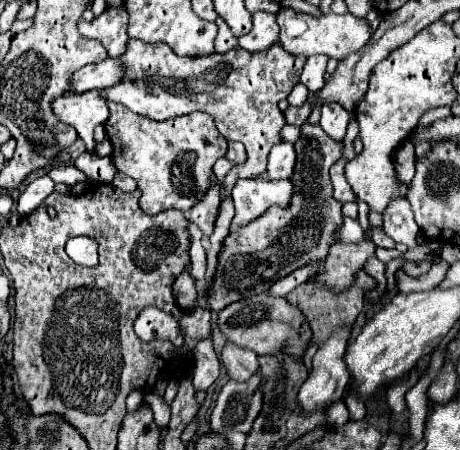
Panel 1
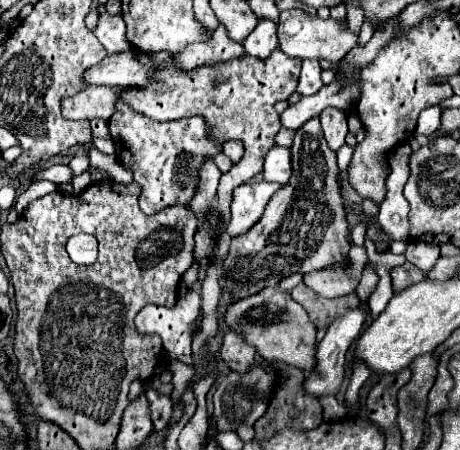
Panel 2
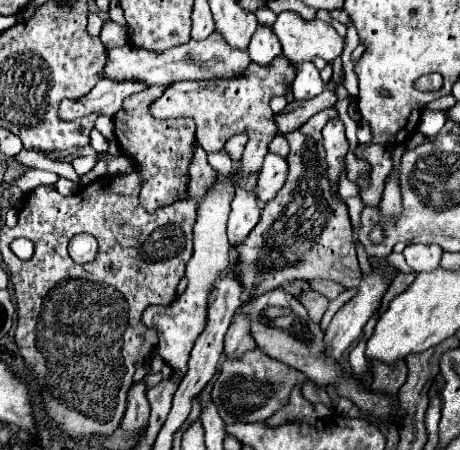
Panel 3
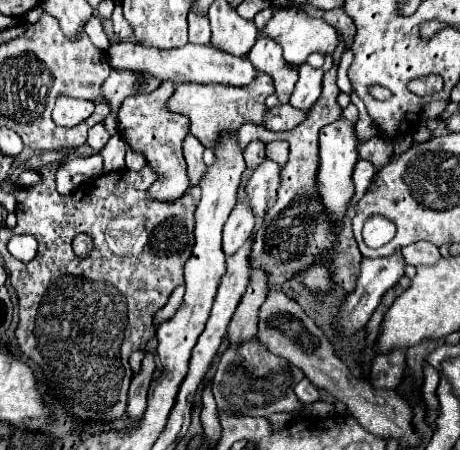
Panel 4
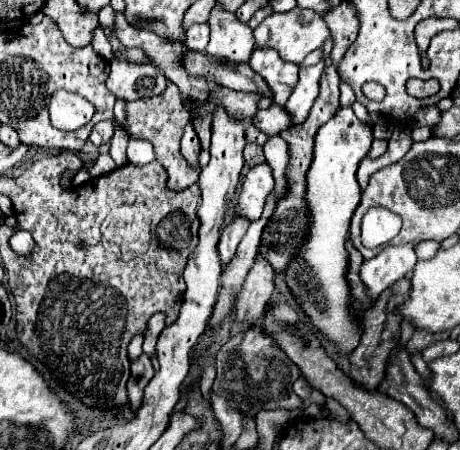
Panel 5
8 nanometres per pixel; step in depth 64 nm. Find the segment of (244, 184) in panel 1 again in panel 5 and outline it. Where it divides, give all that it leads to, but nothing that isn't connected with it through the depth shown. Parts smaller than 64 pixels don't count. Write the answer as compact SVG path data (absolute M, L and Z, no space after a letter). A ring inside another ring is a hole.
M240 214L232 216L232 220L224 228L222 238L220 238L220 244L218 244L218 252L220 252L222 262L228 262L234 256L234 252L236 252L240 240L244 238L248 226L250 226L250 222L246 220L246 216L240 216Z

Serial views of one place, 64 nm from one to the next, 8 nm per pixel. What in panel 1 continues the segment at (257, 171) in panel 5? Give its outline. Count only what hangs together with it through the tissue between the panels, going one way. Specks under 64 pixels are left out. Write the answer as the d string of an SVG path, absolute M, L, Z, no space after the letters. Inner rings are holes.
M282 142L276 144L276 148L272 148L272 154L268 158L268 176L272 180L280 180L280 178L290 178L296 166L296 150L294 144L290 142Z

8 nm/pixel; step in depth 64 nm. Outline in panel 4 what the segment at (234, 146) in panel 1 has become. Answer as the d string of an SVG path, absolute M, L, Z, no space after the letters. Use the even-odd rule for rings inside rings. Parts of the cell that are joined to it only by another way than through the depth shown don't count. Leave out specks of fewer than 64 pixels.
M332 66L330 72L324 74L322 82L322 96L310 110L304 124L296 126L292 132L274 132L265 129L261 125L248 122L237 132L238 144L244 150L252 141L262 140L268 143L274 140L286 140L290 144L290 158L286 162L286 170L282 170L282 186L278 190L278 200L274 206L266 210L264 222L256 228L252 236L252 250L250 250L250 266L252 270L262 268L268 278L268 288L288 282L300 272L308 270L320 256L326 256L330 262L330 278L336 286L340 286L344 292L354 292L358 274L360 274L360 260L362 254L358 250L358 244L352 236L352 224L350 218L344 216L340 224L334 224L328 220L328 214L324 212L324 206L320 204L318 196L318 166L320 166L320 148L318 148L318 132L322 126L334 122L340 118L342 110L336 104L336 96L340 94L336 86L336 66Z

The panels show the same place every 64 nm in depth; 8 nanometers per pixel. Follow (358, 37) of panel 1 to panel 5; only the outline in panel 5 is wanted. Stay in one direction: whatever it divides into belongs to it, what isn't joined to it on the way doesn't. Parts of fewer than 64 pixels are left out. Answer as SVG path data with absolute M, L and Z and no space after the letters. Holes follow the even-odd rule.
M296 6L290 12L274 12L272 16L268 16L254 30L254 38L256 38L256 46L260 46L260 48L264 48L264 46L276 48L286 62L300 64L312 50L322 48L322 44L330 38L330 28L322 20L322 16L318 16L316 12L302 10L302 8Z

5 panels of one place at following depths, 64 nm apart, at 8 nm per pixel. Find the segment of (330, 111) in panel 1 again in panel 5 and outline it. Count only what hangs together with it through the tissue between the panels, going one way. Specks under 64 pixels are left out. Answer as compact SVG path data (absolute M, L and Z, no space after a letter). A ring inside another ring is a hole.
M350 106L340 108L336 116L326 122L314 140L314 160L308 172L308 208L312 212L312 228L308 244L302 246L296 262L290 264L286 284L298 298L300 306L310 316L310 324L316 326L322 336L330 338L338 350L350 352L360 342L360 328L352 320L350 312L350 288L344 282L348 268L348 254L344 242L348 236L348 224L356 204L360 202L360 186L356 182L356 170L366 156L372 142L372 134L356 118Z

